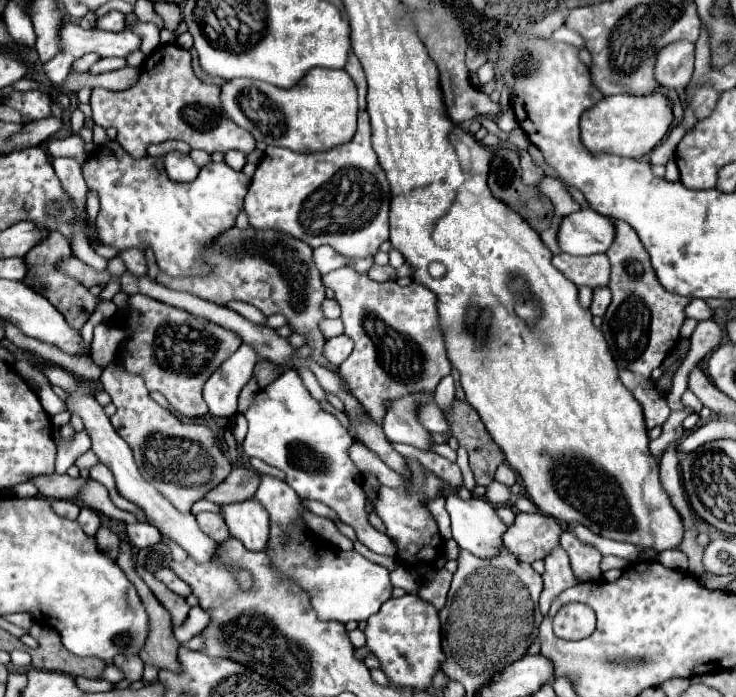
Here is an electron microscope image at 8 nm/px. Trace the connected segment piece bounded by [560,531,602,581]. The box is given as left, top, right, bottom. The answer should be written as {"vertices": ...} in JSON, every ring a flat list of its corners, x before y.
{"vertices":[[568,531,562,533,560,545,570,555,570,565,578,581,598,581,600,579,602,555,594,547,580,543,574,537,574,533,568,533]]}

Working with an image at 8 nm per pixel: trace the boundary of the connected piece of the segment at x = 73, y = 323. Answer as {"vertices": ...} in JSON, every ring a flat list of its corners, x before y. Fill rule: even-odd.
{"vertices":[[50,233,44,243,40,243,32,248,25,256,25,261,28,267,28,281,36,283,34,289,38,293,42,293,62,315,64,319,68,321,70,327,74,327,76,331,82,329,82,325,86,323,88,315,92,315,96,303,100,301,98,297,94,297,82,283,78,283,76,279,72,279,70,275,66,275,64,271,58,269,58,265,68,259,72,255,72,249,70,249,70,243,66,237,62,237,60,233]]}

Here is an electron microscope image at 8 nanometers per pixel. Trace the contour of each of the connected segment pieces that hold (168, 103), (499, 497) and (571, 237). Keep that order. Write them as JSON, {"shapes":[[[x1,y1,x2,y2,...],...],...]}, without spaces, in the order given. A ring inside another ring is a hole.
{"shapes":[[[174,43,160,45,140,67,136,85,124,91,108,91,94,87,90,95,92,119,100,127,114,127,118,131,116,141,134,159,146,157,146,149,152,143,178,139,188,143,192,149,206,153,238,149,242,153,254,151,254,139,248,131,232,123,220,107,220,87,204,85,196,79,190,67,190,51]],[[492,481,488,485,488,489,486,489,486,499,490,503,506,503,506,501,512,499,512,495,510,495,510,491,508,491,506,485,502,485,498,481]],[[580,209,560,221,558,243,568,255,594,255,606,253,614,243,616,227,610,217,594,209]]]}

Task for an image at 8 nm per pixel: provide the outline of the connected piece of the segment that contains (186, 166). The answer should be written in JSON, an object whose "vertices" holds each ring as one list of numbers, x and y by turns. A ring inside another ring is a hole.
{"vertices":[[172,151,162,161,164,161,164,167,166,167,168,177,174,183,188,183,188,181,194,181,198,177,200,167,194,161,190,161,190,155]]}

